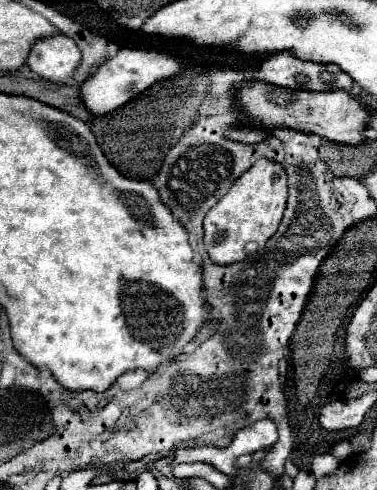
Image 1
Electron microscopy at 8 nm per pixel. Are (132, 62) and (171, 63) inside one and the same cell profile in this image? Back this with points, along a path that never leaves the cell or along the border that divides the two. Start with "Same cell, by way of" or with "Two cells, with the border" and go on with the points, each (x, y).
Same cell, by way of (151, 66)

